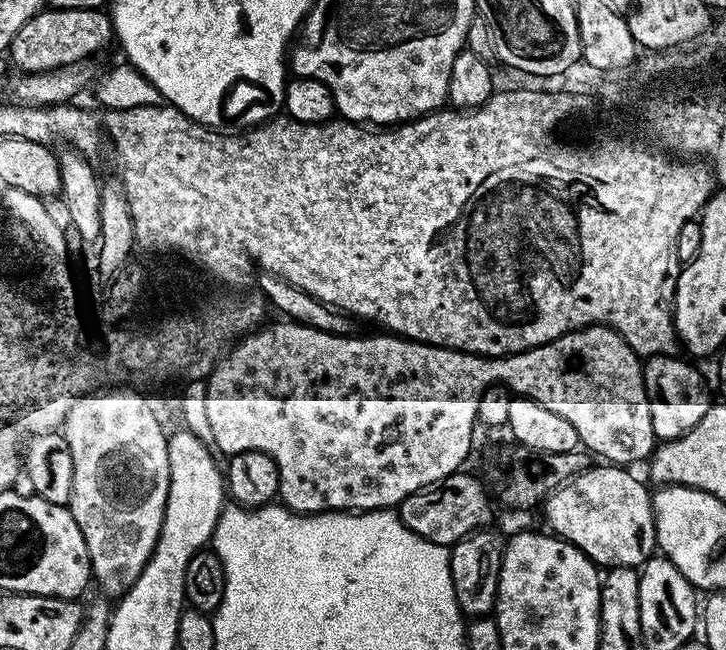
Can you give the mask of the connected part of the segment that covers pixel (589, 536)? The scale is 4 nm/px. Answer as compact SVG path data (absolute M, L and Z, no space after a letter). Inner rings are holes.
M600 467L604 468L587 468L544 501L542 511L548 519L547 527L585 552L597 566L639 569L657 551L652 492L647 483L631 476L627 467Z

